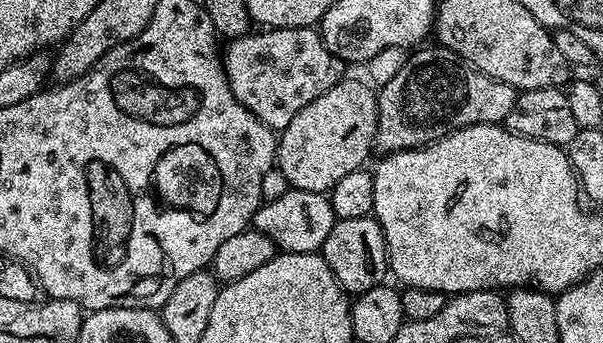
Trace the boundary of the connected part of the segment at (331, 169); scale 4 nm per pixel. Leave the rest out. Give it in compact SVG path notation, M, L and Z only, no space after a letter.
M342 78L327 94L319 94L315 102L307 102L287 126L280 129L277 142L275 167L287 178L290 188L328 193L347 174L358 171L361 164L372 153L377 139L377 92L369 89L368 83L360 84L357 80Z

